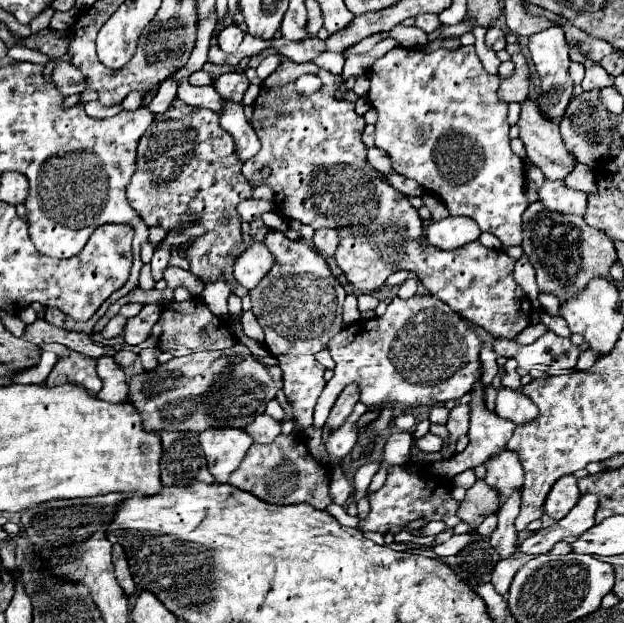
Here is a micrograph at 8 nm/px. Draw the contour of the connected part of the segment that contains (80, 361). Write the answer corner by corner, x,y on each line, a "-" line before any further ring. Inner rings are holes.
44,344
41,346
42,353
49,352
49,350
61,354
61,360
55,364
55,368
51,370
51,374
47,378
49,386
75,382
93,394
101,390
101,378
95,372
95,360
93,358
77,354
77,352
69,352
61,344

